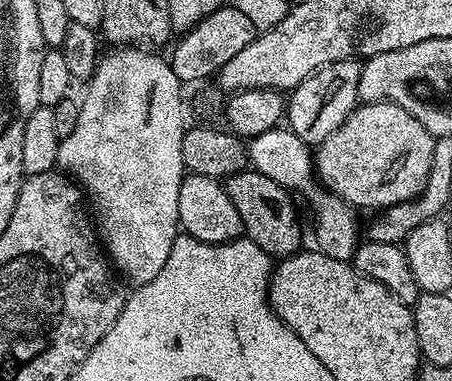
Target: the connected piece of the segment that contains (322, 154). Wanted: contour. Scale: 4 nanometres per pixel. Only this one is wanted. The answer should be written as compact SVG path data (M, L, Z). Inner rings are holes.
M386 102L360 103L355 111L349 114L349 118L345 118L345 122L337 126L337 130L333 130L333 134L329 134L329 138L318 145L314 153L314 171L331 192L356 209L388 208L411 200L414 196L419 196L421 190L425 190L425 182L433 166L435 142L436 137L432 136L429 130L425 130L425 126L421 126L421 122L417 122L417 118L409 114L409 110Z

